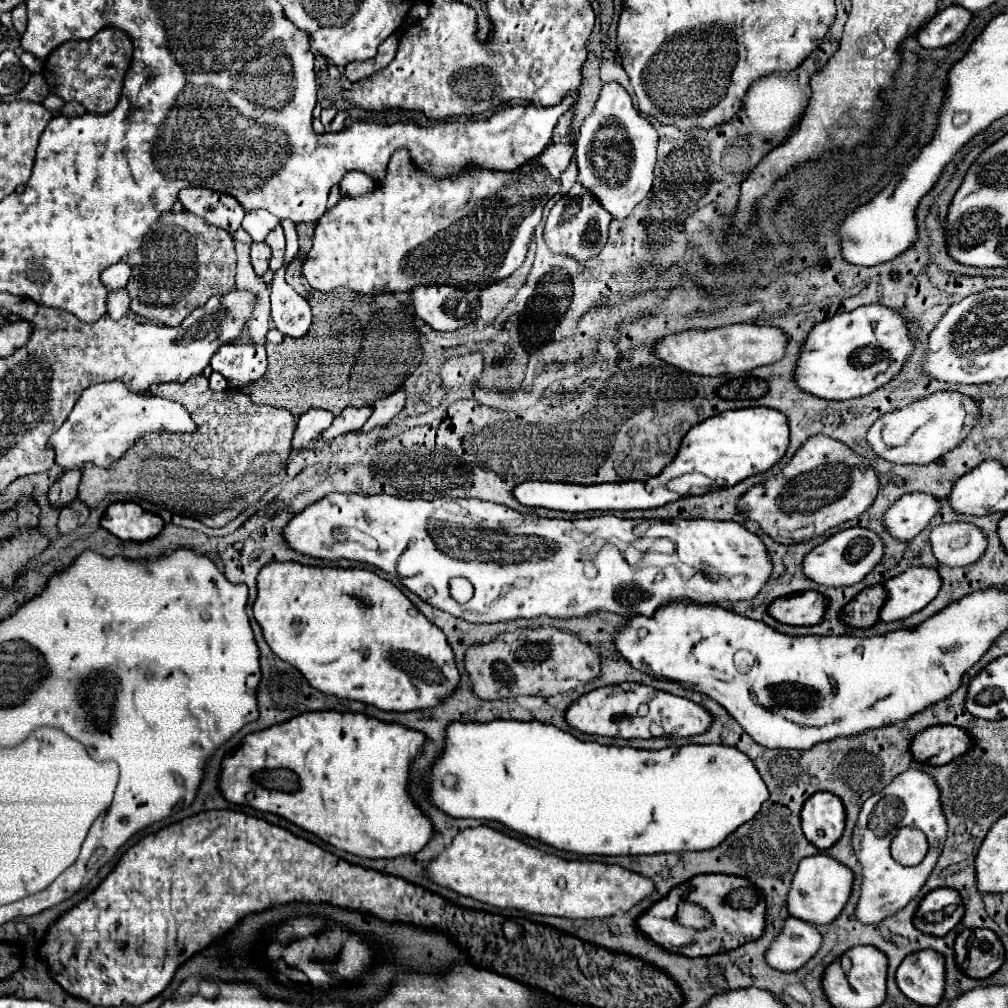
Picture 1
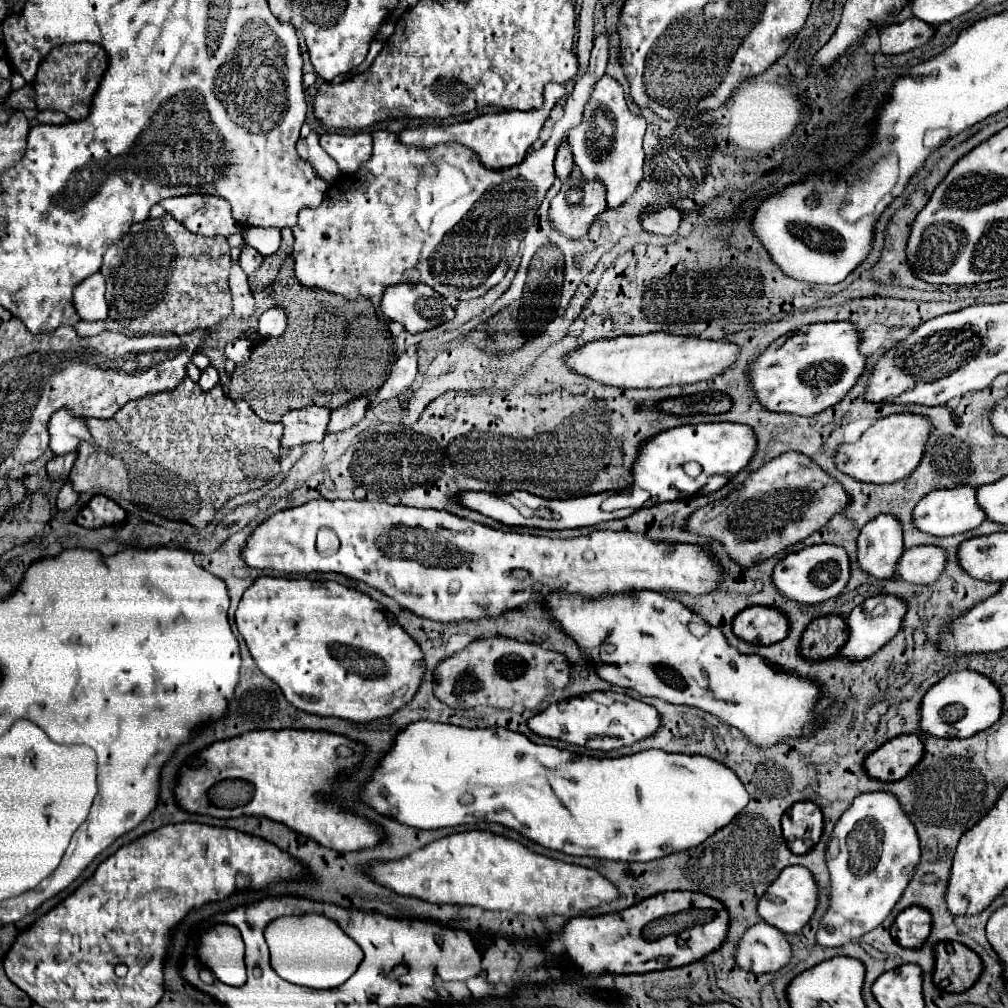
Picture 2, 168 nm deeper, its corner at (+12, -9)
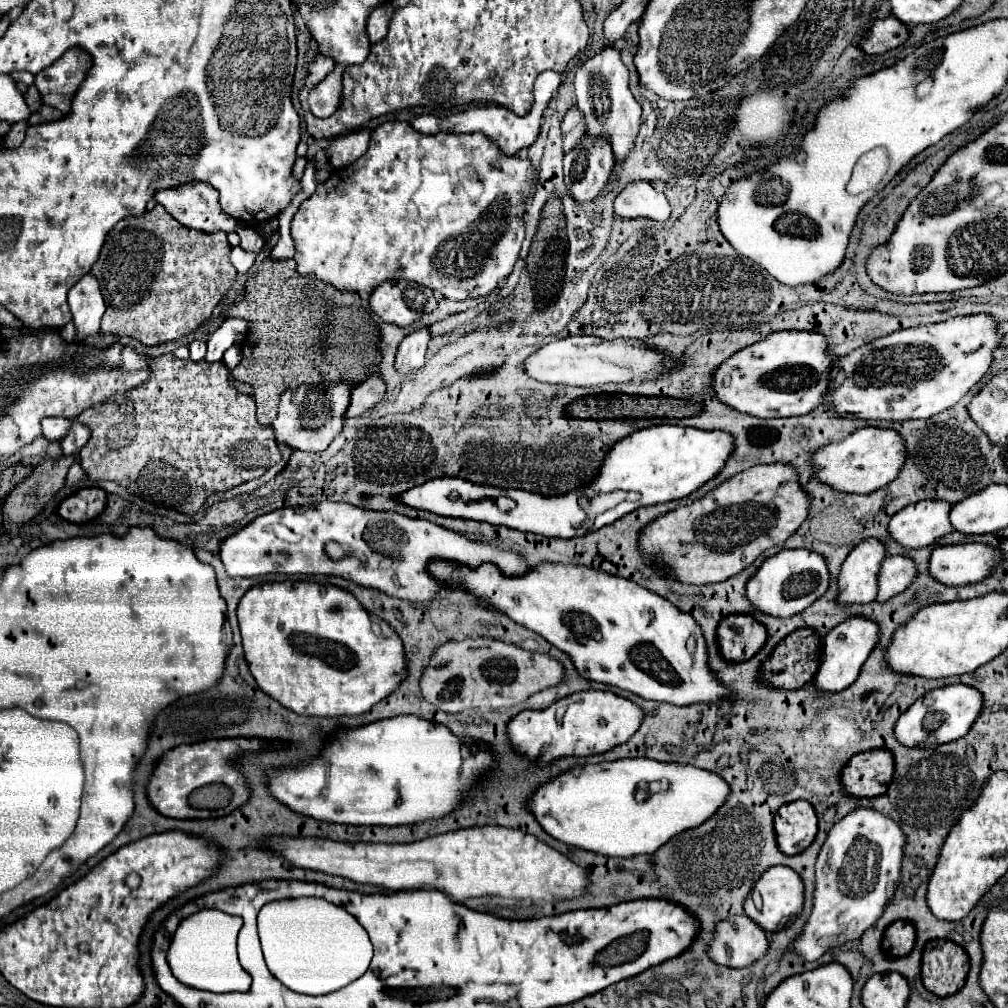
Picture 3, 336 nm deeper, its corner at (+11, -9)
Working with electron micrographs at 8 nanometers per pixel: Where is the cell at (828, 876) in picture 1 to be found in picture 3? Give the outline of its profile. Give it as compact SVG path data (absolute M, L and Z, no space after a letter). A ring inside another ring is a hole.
M789 866L767 868L761 874L761 878L757 880L757 884L753 886L753 890L759 892L759 896L763 900L763 906L759 910L755 906L751 894L749 894L745 898L745 902L743 902L743 910L745 910L745 916L749 916L755 924L765 928L765 932L777 932L777 930L789 926L797 918L801 908L803 908L803 884L801 884L801 878L797 876L797 872L793 872Z

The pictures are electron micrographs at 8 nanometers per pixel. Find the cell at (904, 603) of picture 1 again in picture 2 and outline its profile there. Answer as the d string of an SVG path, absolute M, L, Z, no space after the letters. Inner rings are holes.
M878 594L878 596L864 600L860 606L856 606L848 614L846 622L848 622L848 628L850 628L850 640L840 650L840 654L848 660L868 658L876 650L880 650L884 642L888 642L892 636L896 636L896 632L900 632L906 610L908 610L908 604L900 596L894 596L894 594Z

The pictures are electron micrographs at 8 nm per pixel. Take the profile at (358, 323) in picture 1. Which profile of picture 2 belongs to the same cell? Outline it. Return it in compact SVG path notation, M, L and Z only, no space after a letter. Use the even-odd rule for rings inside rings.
M286 258L280 266L276 282L272 284L272 298L288 312L288 332L280 340L266 338L258 346L254 344L248 364L238 364L238 368L230 376L230 398L248 402L250 408L268 422L278 422L294 408L318 404L336 410L360 396L368 396L372 390L382 386L382 382L388 378L390 366L396 362L396 350L392 334L388 330L388 320L380 318L372 304L362 306L356 316L356 300L344 300L342 296L322 290L304 290L292 274L292 266L294 260Z

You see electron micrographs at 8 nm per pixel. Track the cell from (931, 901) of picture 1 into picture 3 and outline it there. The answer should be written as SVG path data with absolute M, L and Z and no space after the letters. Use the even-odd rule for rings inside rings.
M897 920L885 930L881 948L893 958L901 958L901 956L907 956L911 952L913 944L915 944L913 924L905 922L905 920Z

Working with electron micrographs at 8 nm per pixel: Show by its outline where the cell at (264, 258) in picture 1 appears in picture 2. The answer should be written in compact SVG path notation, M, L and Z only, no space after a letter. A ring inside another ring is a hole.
M246 246L238 258L238 264L246 276L254 276L258 272L258 268L262 266L262 256L254 248Z

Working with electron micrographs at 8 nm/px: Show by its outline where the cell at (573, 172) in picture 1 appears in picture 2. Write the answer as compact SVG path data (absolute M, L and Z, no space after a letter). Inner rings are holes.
M566 142L560 146L560 152L556 154L554 168L556 168L556 176L558 176L562 182L568 180L568 174L570 174L570 170L572 170L572 154L568 152L568 144L566 144Z

